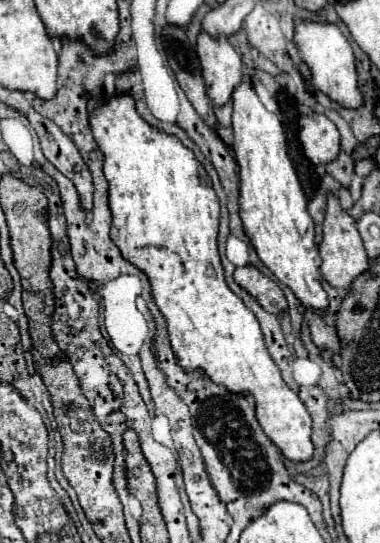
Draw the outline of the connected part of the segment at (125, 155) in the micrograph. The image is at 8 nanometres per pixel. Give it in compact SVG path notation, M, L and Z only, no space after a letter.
M114 94L108 100L104 96L88 96L88 118L94 140L104 152L104 174L110 184L110 210L114 216L110 236L120 248L122 256L148 274L154 302L168 320L170 342L180 364L186 370L202 368L208 376L212 376L212 380L216 380L216 384L226 386L230 392L252 392L256 398L260 426L282 450L284 458L292 462L310 460L314 456L312 418L300 396L286 386L280 370L268 356L256 316L224 280L216 246L220 206L210 176L190 148L186 148L176 136L150 126L136 112L134 98L130 94Z

